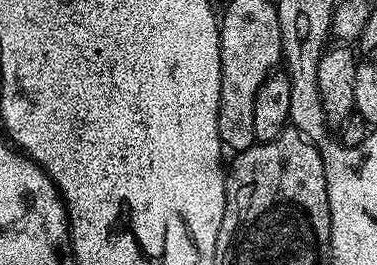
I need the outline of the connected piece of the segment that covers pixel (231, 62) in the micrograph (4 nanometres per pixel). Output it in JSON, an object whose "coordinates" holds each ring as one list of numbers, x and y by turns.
{"coordinates":[[281,35,277,37,220,37,219,135,222,144,232,152,247,150,256,144,253,105,258,87,282,62]]}

